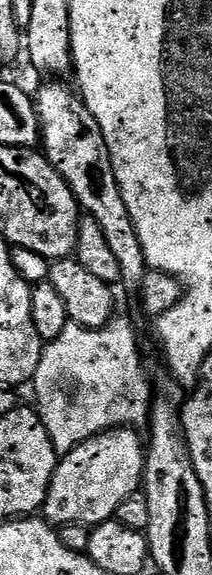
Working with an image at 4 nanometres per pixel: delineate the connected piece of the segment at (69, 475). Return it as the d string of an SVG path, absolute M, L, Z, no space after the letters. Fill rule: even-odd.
M134 428L106 430L95 438L81 442L76 448L72 448L72 452L61 455L50 481L46 502L41 509L46 521L58 528L64 526L93 528L102 522L111 521L117 515L120 504L124 504L128 496L139 493L142 486L142 474L146 470L146 452L143 439L141 442L138 434L139 431Z

